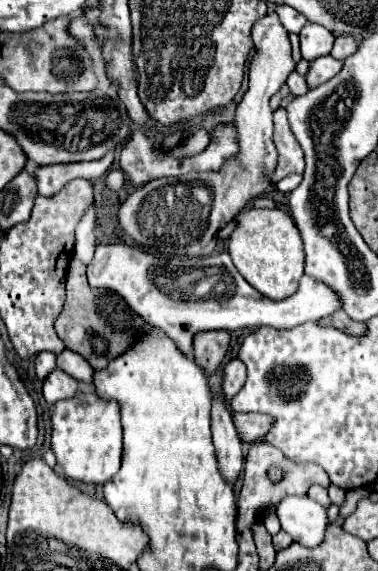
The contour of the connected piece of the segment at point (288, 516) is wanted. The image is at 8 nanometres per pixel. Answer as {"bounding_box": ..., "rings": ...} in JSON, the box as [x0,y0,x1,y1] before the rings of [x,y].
{"bounding_box":[276,497,328,547],"rings":[[[284,497],[276,507],[276,515],[282,529],[296,543],[304,547],[316,547],[322,543],[328,525],[326,509],[310,497]]]}

